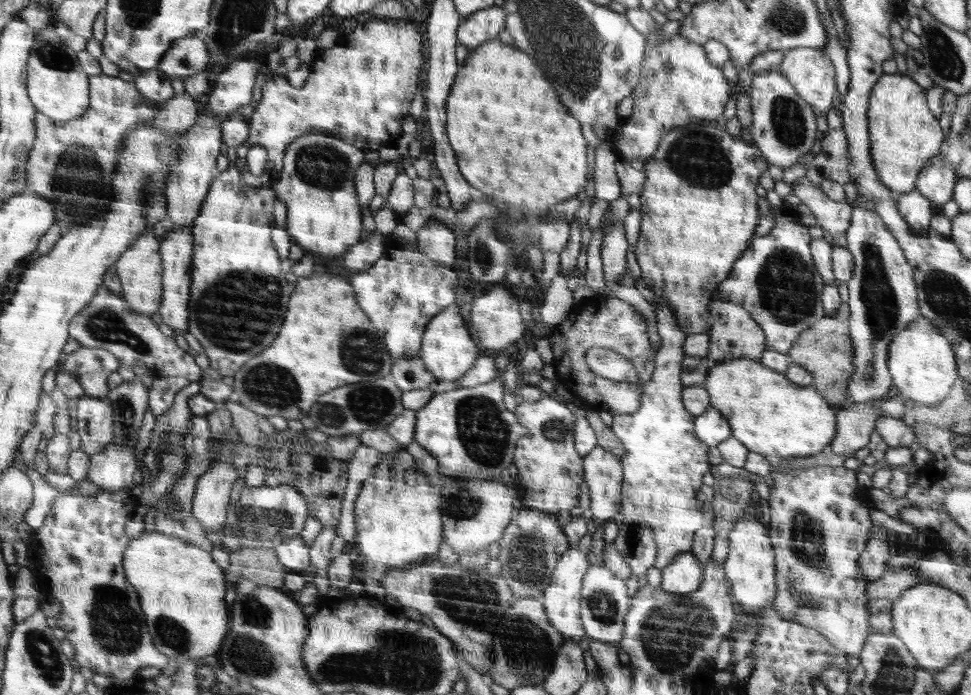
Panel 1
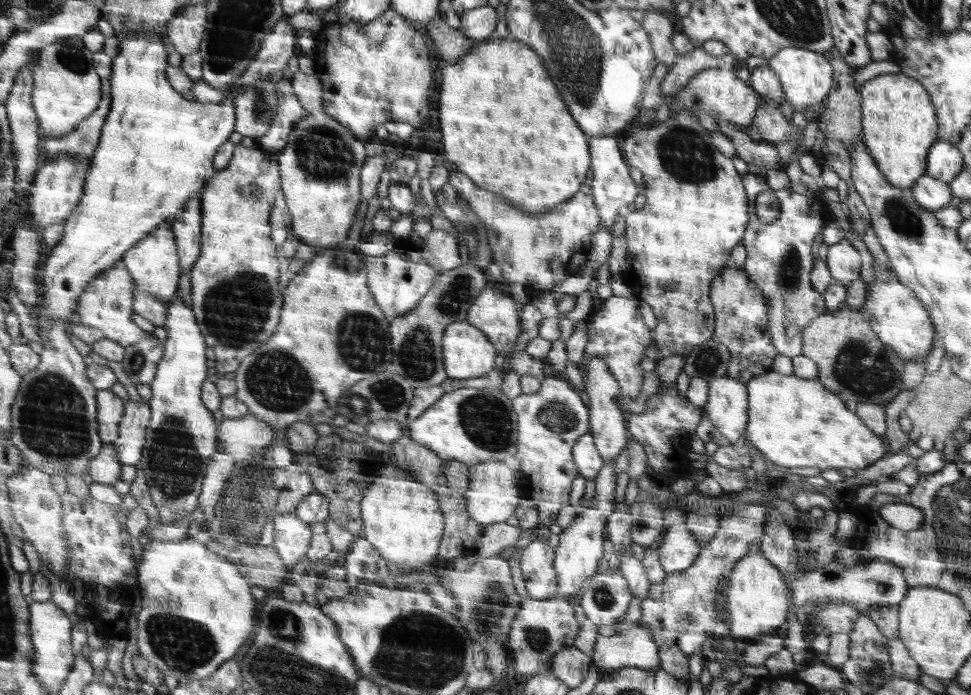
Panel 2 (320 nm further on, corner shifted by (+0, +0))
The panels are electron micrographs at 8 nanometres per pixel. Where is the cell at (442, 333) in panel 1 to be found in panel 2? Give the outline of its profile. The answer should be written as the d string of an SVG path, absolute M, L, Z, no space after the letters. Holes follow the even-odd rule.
M467 320L449 324L443 334L443 361L449 378L480 377L494 368L496 350L487 335Z

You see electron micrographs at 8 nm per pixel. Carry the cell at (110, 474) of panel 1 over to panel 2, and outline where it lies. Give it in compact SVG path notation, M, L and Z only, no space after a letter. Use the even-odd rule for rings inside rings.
M130 400L126 405L126 414L119 424L119 438L113 442L116 456L122 464L136 465L141 459L150 417L149 401Z

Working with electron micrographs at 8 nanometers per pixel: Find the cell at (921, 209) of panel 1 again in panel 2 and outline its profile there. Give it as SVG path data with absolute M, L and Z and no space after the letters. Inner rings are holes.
M926 175L911 187L911 192L920 208L933 213L949 206L953 197L949 184Z

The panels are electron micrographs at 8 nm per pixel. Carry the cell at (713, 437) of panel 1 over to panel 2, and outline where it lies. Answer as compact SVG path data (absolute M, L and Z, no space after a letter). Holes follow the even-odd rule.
M728 376L713 378L709 380L709 395L705 404L708 422L714 426L720 434L724 435L732 445L744 434L746 420L750 419L749 396L747 395L747 384L738 382Z

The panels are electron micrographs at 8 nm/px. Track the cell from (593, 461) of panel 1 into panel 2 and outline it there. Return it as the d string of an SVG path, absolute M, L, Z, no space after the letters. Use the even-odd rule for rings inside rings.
M603 358L588 359L581 364L581 368L586 371L583 376L584 386L586 388L586 398L591 404L591 432L594 444L603 458L604 465L611 463L622 452L624 444L628 442L626 438L626 420L624 420L624 412L620 405L620 385L619 381L612 376L607 364Z

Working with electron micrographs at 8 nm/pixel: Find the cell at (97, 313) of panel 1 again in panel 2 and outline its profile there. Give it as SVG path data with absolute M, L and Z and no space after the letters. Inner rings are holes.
M120 260L110 270L102 272L88 284L87 290L84 291L76 306L78 318L81 319L82 324L101 330L107 339L113 340L123 347L136 344L139 340L148 337L154 339L163 348L164 343L152 332L143 331L130 318L134 314L135 290L135 282L131 278L131 273L128 272L127 265Z

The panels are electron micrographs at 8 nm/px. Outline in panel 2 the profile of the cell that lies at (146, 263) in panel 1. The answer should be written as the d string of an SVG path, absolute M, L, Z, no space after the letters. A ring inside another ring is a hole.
M168 222L152 231L146 239L142 239L136 243L130 251L126 252L122 258L122 262L127 265L128 272L135 282L135 287L152 294L158 300L168 303L176 296L178 290L178 276L180 269L178 268L178 255L176 254L176 242L174 242L173 230L170 230Z

